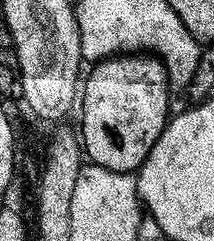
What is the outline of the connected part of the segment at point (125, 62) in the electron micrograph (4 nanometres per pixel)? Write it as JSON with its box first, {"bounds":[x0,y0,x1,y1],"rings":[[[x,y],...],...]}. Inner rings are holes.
{"bounds":[81,53,169,173],"rings":[[[124,53],[110,59],[98,60],[92,67],[95,68],[88,75],[86,72],[81,83],[81,99],[83,95],[82,150],[86,158],[96,163],[98,167],[128,173],[138,172],[149,157],[157,137],[161,137],[161,133],[167,127],[169,118],[167,71],[162,61],[150,53]]]}

